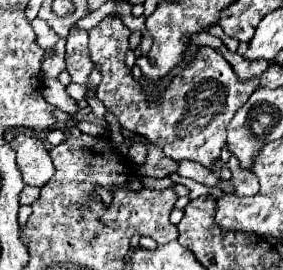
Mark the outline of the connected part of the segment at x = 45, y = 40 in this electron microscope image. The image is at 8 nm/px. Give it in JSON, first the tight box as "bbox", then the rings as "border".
{"bbox":[31,17,60,49],"border":[[[38,17],[31,22],[31,25],[37,35],[36,42],[43,49],[52,48],[60,39],[48,24]]]}

